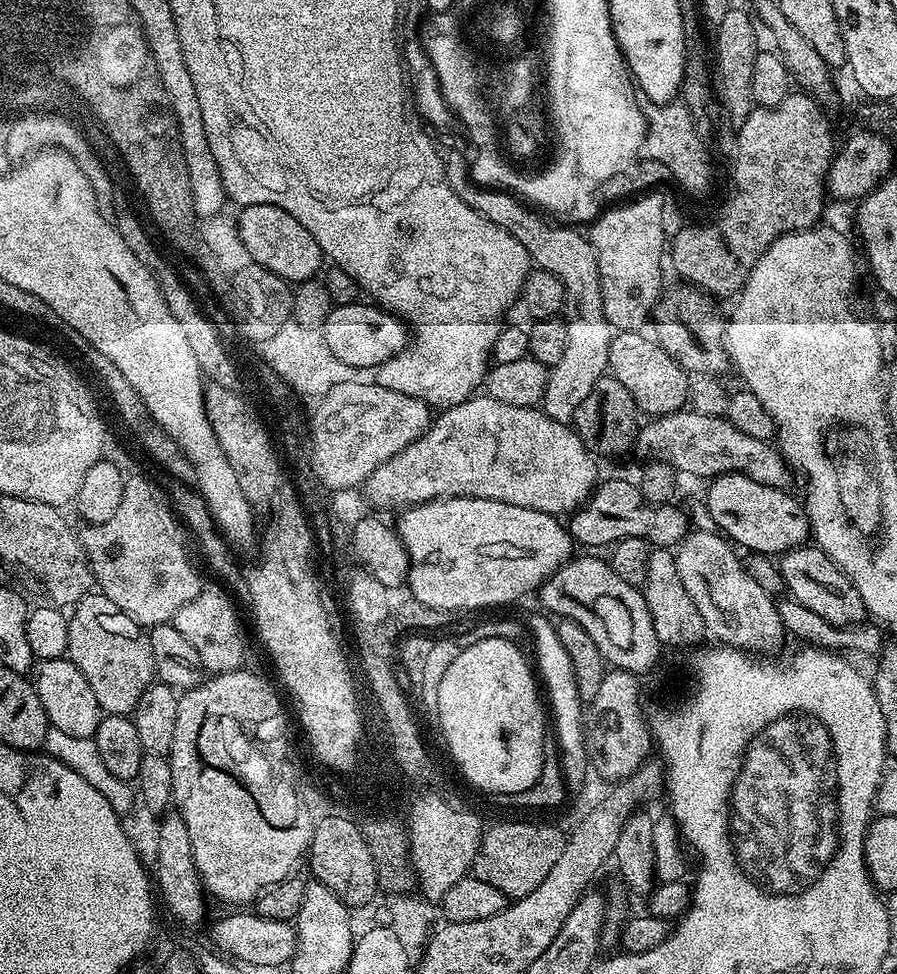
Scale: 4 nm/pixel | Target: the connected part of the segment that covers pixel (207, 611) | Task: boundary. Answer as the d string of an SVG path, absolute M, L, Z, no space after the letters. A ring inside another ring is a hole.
M205 587L193 600L186 602L186 606L179 608L170 621L178 633L194 646L203 667L212 674L237 671L244 660L244 632L240 629L240 616L235 608L237 605L223 587L217 587Z

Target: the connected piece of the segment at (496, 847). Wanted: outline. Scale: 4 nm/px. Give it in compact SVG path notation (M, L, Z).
M521 821L515 827L493 823L480 837L480 848L471 866L471 875L482 882L490 882L490 886L502 890L506 897L525 896L534 890L534 886L539 886L546 874L550 874L554 862L558 862L558 854L562 854L565 839L565 833L555 823L543 822L539 828L524 827Z

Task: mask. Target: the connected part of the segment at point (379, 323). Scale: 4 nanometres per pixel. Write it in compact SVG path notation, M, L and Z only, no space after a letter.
M357 302L335 305L322 327L324 341L330 354L334 354L334 358L338 358L338 362L342 362L349 370L375 370L399 352L403 352L410 343L410 329L399 316L384 311L375 303L364 303L368 304Z

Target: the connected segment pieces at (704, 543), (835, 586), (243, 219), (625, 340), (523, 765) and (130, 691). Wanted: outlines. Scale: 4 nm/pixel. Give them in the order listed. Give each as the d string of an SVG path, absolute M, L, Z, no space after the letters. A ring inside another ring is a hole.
M697 530L689 531L688 535L675 545L674 555L678 566L678 578L682 578L682 586L694 598L694 606L698 614L702 614L702 622L709 633L717 636L721 645L739 648L749 654L772 654L772 651L786 639L784 623L778 618L776 600L762 590L758 583L750 578L741 564L737 549L719 531L704 533Z
M792 548L779 557L778 565L787 595L806 606L806 610L818 614L818 618L824 618L828 624L836 624L839 628L859 625L865 619L864 603L858 590L854 590L840 567L821 548Z
M246 204L239 212L240 240L251 263L262 266L289 282L311 280L321 271L320 263L325 263L326 257L314 234L310 234L310 230L306 230L298 218L290 218L286 210L273 204Z
M617 331L610 342L610 358L608 372L634 398L637 409L652 408L653 417L665 416L671 412L679 412L690 400L690 376L685 372L662 346L657 344L651 335L643 336L643 331Z
M486 638L466 646L442 674L434 716L440 719L449 757L464 764L466 778L477 780L481 793L524 791L539 778L546 708L541 693L536 693L536 684L538 688L529 657L518 645L502 638Z
M89 594L82 597L71 609L68 616L68 629L70 630L70 638L68 639L67 659L72 660L74 666L78 666L78 670L82 670L82 674L86 674L86 682L90 682L90 690L94 690L94 698L98 698L101 713L109 716L128 716L136 709L138 698L142 698L142 694L154 683L154 677L156 676L155 658L151 652L151 644L148 641L149 633L141 628L139 624L135 624L125 612L118 610L118 606L114 606L114 602L110 602L103 594Z

